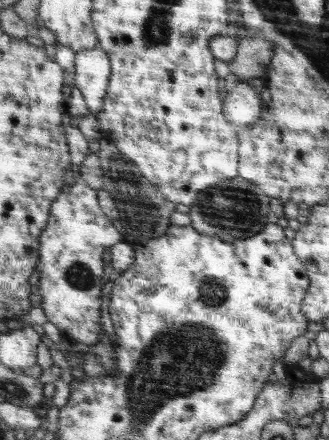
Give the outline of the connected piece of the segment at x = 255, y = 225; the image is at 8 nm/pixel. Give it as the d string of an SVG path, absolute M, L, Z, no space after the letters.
M241 176L231 178L203 190L190 205L191 226L209 236L215 236L224 242L233 243L237 239L245 239L261 232L267 224L270 197L263 194L257 185Z

